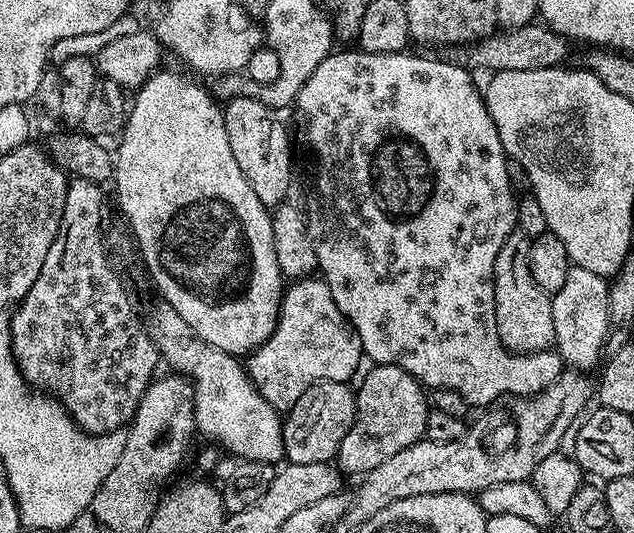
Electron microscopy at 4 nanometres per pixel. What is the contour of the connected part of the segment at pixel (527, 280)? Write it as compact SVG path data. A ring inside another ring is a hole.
M514 229L503 241L503 249L499 249L499 257L495 257L495 321L501 344L508 351L528 353L531 351L547 351L554 346L555 326L552 317L552 301L550 292L539 289L535 285L535 277L531 277L529 264L529 236Z

